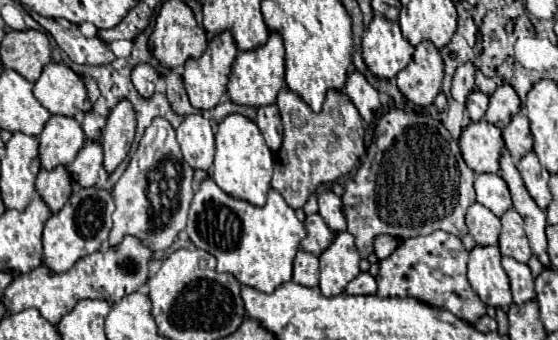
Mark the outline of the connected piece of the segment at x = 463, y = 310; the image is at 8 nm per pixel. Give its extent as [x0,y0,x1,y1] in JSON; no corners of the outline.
[378,230,486,324]

